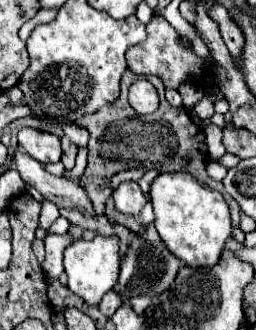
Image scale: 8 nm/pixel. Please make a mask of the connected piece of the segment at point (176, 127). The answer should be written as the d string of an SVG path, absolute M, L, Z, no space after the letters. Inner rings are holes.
M129 69L123 73L123 79L121 79L121 95L115 103L109 103L107 107L99 109L97 113L93 115L83 115L81 119L77 119L79 125L87 127L89 133L91 133L91 139L89 139L89 159L87 159L87 169L85 173L79 177L79 185L87 191L93 207L95 207L95 213L97 215L103 215L105 211L105 201L107 197L113 193L111 189L111 177L115 173L119 173L121 169L125 169L129 163L129 159L133 159L133 167L137 165L143 165L147 169L161 169L161 163L165 161L165 171L181 171L183 169L183 159L187 161L187 169L191 169L191 175L203 183L203 185L209 185L209 187L219 187L215 181L209 179L207 171L205 171L205 161L209 159L207 157L207 149L205 149L205 133L193 123L191 115L187 109L175 109L167 103L165 99L165 87L161 83L159 77L155 75L147 75L145 79L151 81L155 85L155 89L159 91L159 97L161 97L161 105L155 113L151 115L137 115L133 111L133 107L129 105L127 101L127 93L129 93L129 87L131 83L139 79L135 73L131 73ZM123 141L133 141L133 151L131 147L125 151L123 147Z

